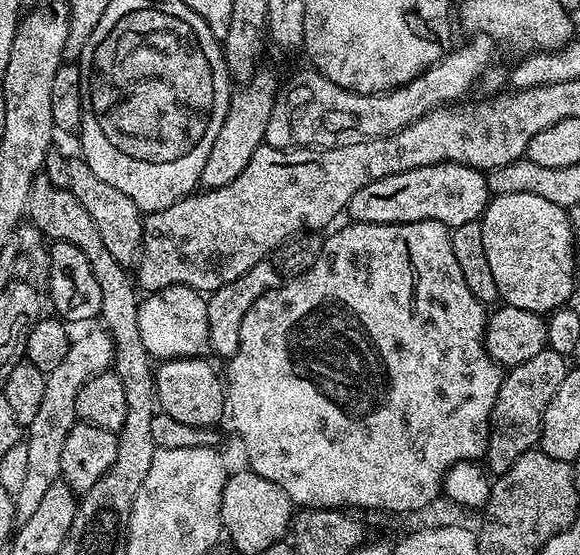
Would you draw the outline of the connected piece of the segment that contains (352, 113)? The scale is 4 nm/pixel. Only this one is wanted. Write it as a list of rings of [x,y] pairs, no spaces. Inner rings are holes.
[[[474,35],[470,40],[471,44],[467,44],[464,48],[455,48],[448,51],[442,56],[442,58],[433,65],[432,68],[427,68],[417,78],[413,78],[413,82],[409,82],[404,88],[394,88],[388,92],[378,92],[377,94],[357,94],[356,92],[350,92],[345,90],[341,86],[337,86],[337,82],[329,82],[329,78],[325,78],[320,72],[315,71],[314,68],[307,66],[304,67],[304,72],[299,72],[291,81],[287,84],[287,89],[280,91],[275,98],[275,105],[273,106],[273,114],[269,114],[269,126],[265,126],[265,138],[264,144],[270,146],[270,148],[340,148],[341,146],[353,146],[357,142],[365,142],[366,140],[376,140],[382,136],[394,136],[395,133],[400,132],[405,126],[409,126],[413,122],[417,122],[417,118],[421,118],[425,114],[429,114],[433,110],[444,106],[454,105],[456,102],[462,101],[463,96],[483,75],[487,72],[487,67],[495,60],[495,51],[497,51],[497,45],[494,40],[491,40],[488,36],[476,36]]]

